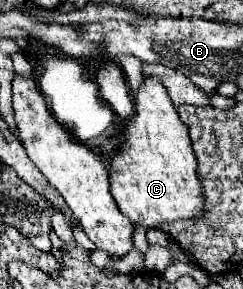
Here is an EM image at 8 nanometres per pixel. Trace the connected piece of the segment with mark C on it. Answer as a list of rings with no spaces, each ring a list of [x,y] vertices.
[[[146,78],[142,82],[138,100],[136,100],[136,116],[130,118],[124,126],[124,140],[118,146],[120,152],[116,152],[110,158],[110,192],[120,208],[120,212],[132,222],[140,224],[146,230],[156,230],[160,224],[176,222],[184,218],[200,218],[204,216],[204,188],[198,176],[196,156],[188,138],[186,126],[180,122],[180,116],[166,92],[166,88],[154,80]]]

